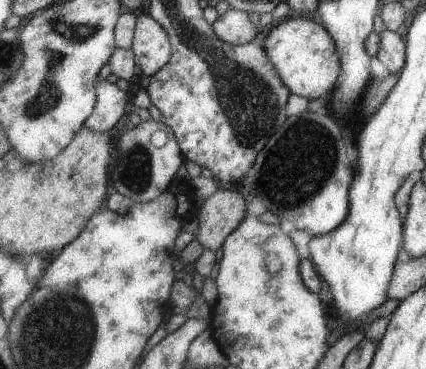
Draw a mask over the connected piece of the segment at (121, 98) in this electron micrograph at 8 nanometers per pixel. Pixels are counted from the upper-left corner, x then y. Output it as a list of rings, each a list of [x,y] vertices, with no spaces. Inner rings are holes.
[[[97,78],[96,106],[86,125],[94,131],[105,132],[125,120],[129,112],[126,92],[108,78]]]

